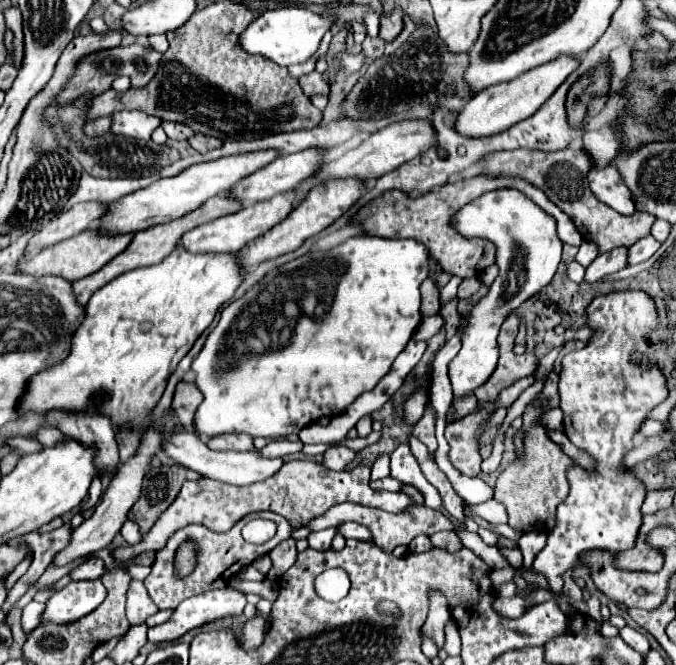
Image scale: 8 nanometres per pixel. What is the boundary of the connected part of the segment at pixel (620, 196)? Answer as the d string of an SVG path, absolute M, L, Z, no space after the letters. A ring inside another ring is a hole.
M607 165L603 169L591 169L589 183L597 199L611 205L621 215L631 215L635 211L631 191L623 183L623 177L613 165Z

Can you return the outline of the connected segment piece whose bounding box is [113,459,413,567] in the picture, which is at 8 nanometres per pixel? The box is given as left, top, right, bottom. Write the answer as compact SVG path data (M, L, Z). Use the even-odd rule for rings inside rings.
M297 459L297 461L283 463L279 473L271 475L269 479L247 485L247 487L235 487L235 485L221 483L221 481L207 479L207 477L199 479L199 481L187 481L181 487L177 499L167 507L165 513L161 513L157 523L151 527L151 531L147 531L141 537L139 543L121 545L121 547L113 549L113 561L119 567L119 565L131 561L133 557L141 555L143 551L159 551L177 529L181 529L189 523L199 523L211 531L225 533L247 513L275 511L275 513L281 513L283 517L287 517L289 523L297 529L297 527L307 525L313 517L323 515L329 507L343 503L343 501L357 501L361 505L379 507L379 509L391 511L391 513L397 513L397 511L409 507L409 503L413 503L403 493L373 491L369 487L369 467L367 465L355 465L351 469L331 471L331 469L325 469L321 463L315 463L309 459Z

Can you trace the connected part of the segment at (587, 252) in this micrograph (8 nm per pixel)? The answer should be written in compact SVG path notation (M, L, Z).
M587 239L585 241L581 241L581 245L579 245L579 253L577 253L577 261L583 265L583 267L589 267L591 265L591 261L597 257L597 245L595 243L589 243Z

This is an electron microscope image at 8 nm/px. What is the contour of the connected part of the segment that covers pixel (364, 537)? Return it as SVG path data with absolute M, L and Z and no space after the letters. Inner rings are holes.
M341 523L339 527L337 527L337 533L339 535L343 535L345 539L361 539L361 541L371 541L371 537L369 537L369 531L365 529L365 527L361 527L361 525L357 525L357 523Z

